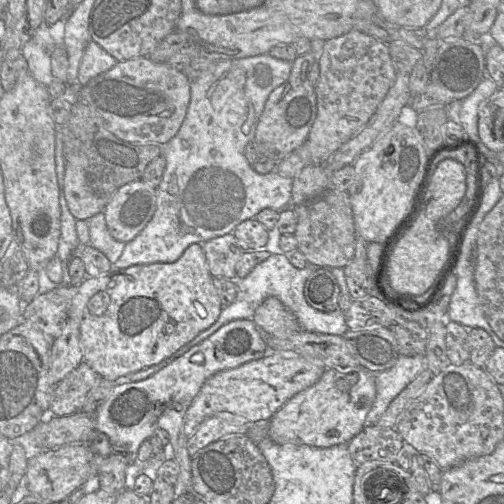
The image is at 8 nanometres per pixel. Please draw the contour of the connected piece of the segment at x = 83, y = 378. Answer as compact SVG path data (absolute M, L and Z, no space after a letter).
M85 361L80 363L55 388L49 414L67 416L81 411L89 391L102 378Z

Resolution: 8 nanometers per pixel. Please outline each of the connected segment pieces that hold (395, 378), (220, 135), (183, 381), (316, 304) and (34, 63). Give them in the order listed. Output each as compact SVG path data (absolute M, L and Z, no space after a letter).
M400 355L396 364L388 370L374 374L376 385L376 398L366 417L366 426L377 425L377 421L384 414L389 404L395 397L410 384L425 369L424 355Z
M261 54L234 60L216 61L216 64L213 67L203 72L199 77L190 79L191 97L187 113L177 134L168 143L163 145L163 156L166 160L166 166L161 182L156 189L155 212L145 228L133 240L129 241L128 243L123 243L117 241L111 236L106 224L103 211L97 213L88 220L90 245L102 252L108 258L108 260L112 264L112 270L123 270L134 265L173 263L181 257L184 251L191 244L203 244L213 238L220 237L225 234L230 234L238 224L245 220L255 218L256 215L263 209L269 208L277 211L282 211L286 208L293 207L293 204L291 204L293 179L282 176L277 171L272 171L267 174L259 174L254 171L244 155L246 145L250 141L254 141L256 126L261 113L263 112L265 102L267 101L269 94L275 88L287 81L291 69L292 62L274 58L269 54Z
M252 319L234 320L147 379L116 382L108 398L94 413L94 430L88 442L92 452L89 480L94 480L98 485L99 474L126 469L136 461L142 442L152 437L156 429L162 428L170 435L175 460L180 467L176 488L179 492L192 491L191 456L187 449L188 437L184 433L186 411L208 378L220 371L260 359L268 352L262 333Z
M329 268L314 269L305 282L305 299L310 306L319 311L336 311L339 295L340 287Z
M63 19L52 25L43 22L21 50L28 62L29 73L45 87L54 79L51 71L51 53L56 46L63 45L63 36Z

